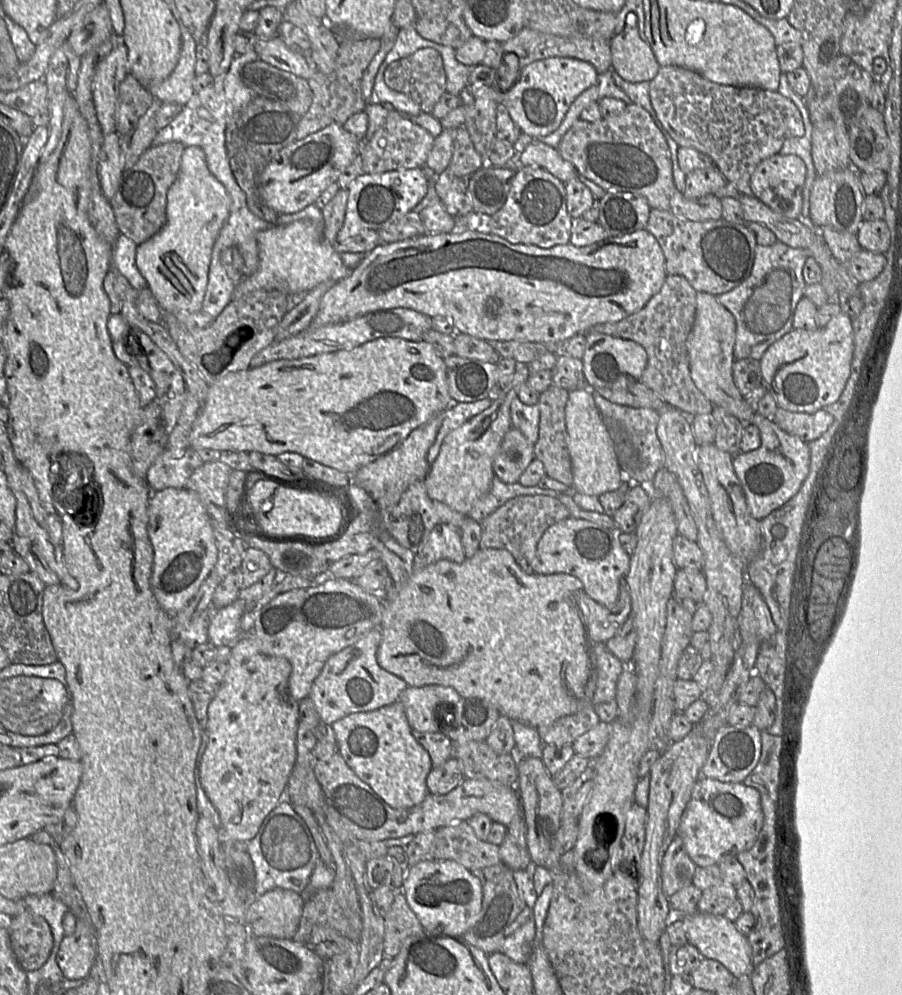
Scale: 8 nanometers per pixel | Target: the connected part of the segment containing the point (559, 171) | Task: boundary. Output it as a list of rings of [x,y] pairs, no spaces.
[[[540,140],[529,143],[519,154],[521,167],[537,165],[563,182],[576,179],[579,173],[575,166],[565,160],[557,148],[549,146]]]

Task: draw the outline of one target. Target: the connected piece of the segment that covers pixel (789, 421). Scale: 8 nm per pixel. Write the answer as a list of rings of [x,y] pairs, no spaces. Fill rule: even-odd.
[[[778,407],[773,420],[787,433],[799,436],[809,443],[828,430],[834,417],[825,409],[804,413]]]

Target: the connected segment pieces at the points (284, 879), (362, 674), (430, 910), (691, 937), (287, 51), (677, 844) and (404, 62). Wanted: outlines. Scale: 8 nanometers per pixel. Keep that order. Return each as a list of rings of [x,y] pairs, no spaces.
[[[292,802],[279,803],[266,816],[255,837],[246,843],[246,850],[254,865],[254,892],[257,897],[275,888],[291,890],[302,896],[309,896],[316,891],[309,888],[309,882],[317,863],[322,861],[322,859],[311,830],[304,819],[294,810],[294,804]]]
[[[374,628],[355,644],[330,656],[326,661],[308,696],[324,724],[331,725],[352,713],[368,712],[388,706],[396,702],[401,692],[408,687],[403,679],[379,666],[376,655],[381,638],[381,629]]]
[[[430,860],[413,865],[407,872],[402,891],[424,930],[463,936],[472,928],[482,908],[480,880],[454,860]]]
[[[698,911],[694,914],[681,917],[688,943],[696,947],[704,958],[723,964],[735,979],[752,974],[754,966],[751,946],[747,937],[737,930],[733,922],[723,915],[713,915]]]
[[[278,36],[272,39],[257,39],[253,50],[257,53],[258,60],[307,80],[318,70],[312,59],[306,59],[303,55],[293,52]]]
[[[675,835],[661,860],[662,890],[670,897],[691,883],[697,866],[687,855],[682,839]]]
[[[432,48],[420,49],[390,63],[384,70],[383,79],[390,89],[401,92],[415,101],[423,113],[432,112],[441,96],[446,92],[443,60],[439,52]]]

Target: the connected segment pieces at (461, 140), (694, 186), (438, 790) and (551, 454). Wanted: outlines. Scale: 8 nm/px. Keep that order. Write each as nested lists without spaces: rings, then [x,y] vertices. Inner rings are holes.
[[[457,128],[453,155],[448,170],[461,178],[468,178],[486,163],[485,158],[475,149],[468,131]]]
[[[713,165],[712,167],[685,174],[682,194],[687,199],[698,199],[708,194],[714,194],[726,184],[727,181],[723,174]]]
[[[449,758],[442,765],[433,767],[426,779],[430,794],[444,795],[455,789],[466,779],[461,761]]]
[[[551,384],[545,391],[539,394],[537,402],[540,411],[539,432],[538,438],[533,445],[533,451],[535,459],[543,463],[547,477],[572,487],[573,471],[567,446],[565,420],[565,407],[570,392]]]

